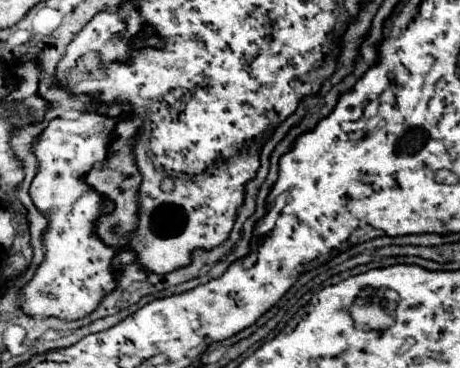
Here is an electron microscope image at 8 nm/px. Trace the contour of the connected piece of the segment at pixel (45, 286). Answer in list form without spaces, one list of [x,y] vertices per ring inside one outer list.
[[[80,112],[78,120],[64,120],[64,118],[54,118],[50,124],[42,130],[42,134],[34,140],[32,152],[38,160],[38,170],[36,176],[30,184],[30,198],[34,206],[48,218],[48,226],[42,234],[42,244],[44,244],[44,260],[36,268],[34,278],[22,288],[22,312],[28,314],[30,318],[48,318],[56,316],[60,320],[78,320],[94,312],[102,298],[110,294],[118,286],[118,266],[114,264],[114,254],[116,248],[106,246],[98,236],[96,236],[96,224],[102,216],[110,214],[114,210],[114,204],[104,200],[102,194],[98,194],[92,186],[86,184],[84,176],[94,168],[94,164],[102,164],[106,160],[106,140],[110,136],[110,130],[114,134],[116,124],[112,128],[112,118],[98,114],[98,112]]]

